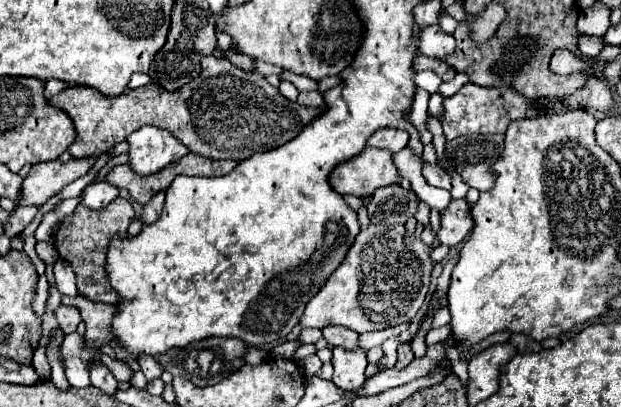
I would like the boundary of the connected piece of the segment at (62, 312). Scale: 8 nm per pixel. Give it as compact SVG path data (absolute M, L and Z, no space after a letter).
M61 305L61 307L55 311L55 315L57 315L59 327L63 329L63 333L65 333L65 335L67 335L67 333L77 331L77 325L83 321L83 319L81 319L81 313L79 313L79 309L77 309L77 307Z

